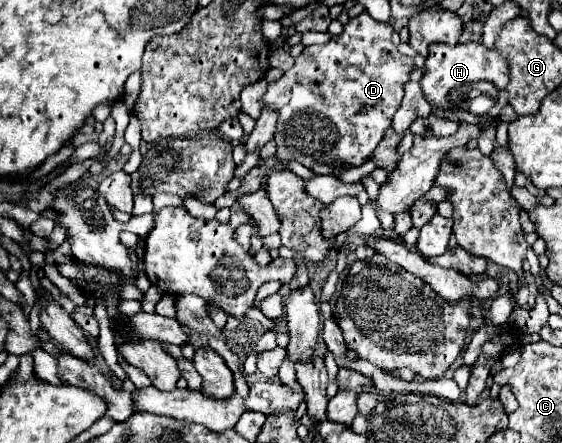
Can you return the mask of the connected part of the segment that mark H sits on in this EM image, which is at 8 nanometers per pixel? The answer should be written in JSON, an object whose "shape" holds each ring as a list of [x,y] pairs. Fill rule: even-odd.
{"shape":[[[477,42],[455,44],[455,46],[431,44],[425,66],[427,66],[427,74],[421,78],[423,96],[431,106],[437,106],[441,110],[451,110],[453,114],[457,114],[461,122],[479,124],[479,122],[493,120],[499,116],[501,108],[507,104],[509,66],[507,66],[507,60],[497,50],[489,50]],[[479,96],[487,96],[493,100],[493,106],[483,114],[471,112],[471,102]]]}

